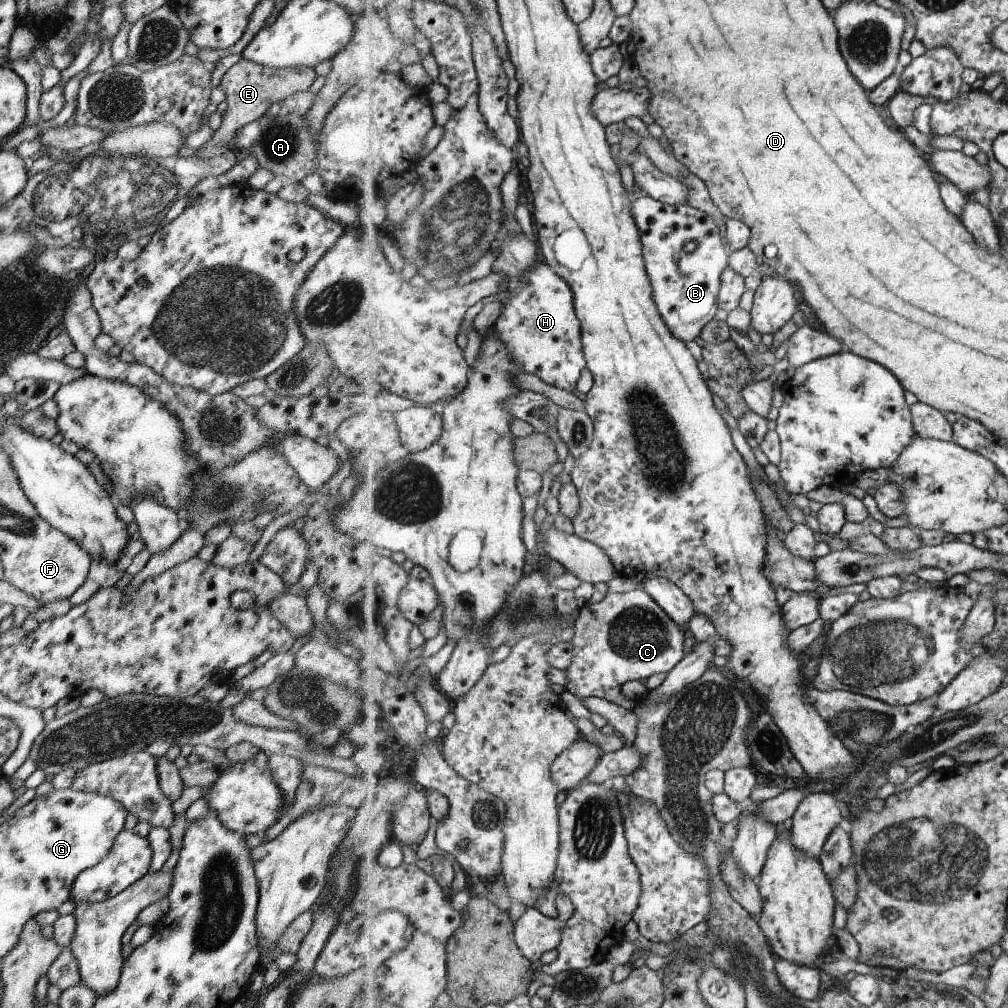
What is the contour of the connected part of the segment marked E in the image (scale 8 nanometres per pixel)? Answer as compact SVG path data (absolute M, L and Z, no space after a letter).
M243 58L236 61L220 80L220 86L225 94L225 102L228 106L227 111L222 116L220 127L212 134L210 141L196 149L195 156L200 159L210 159L219 156L223 151L229 150L228 142L233 139L237 128L251 121L256 121L270 108L273 102L307 91L316 78L315 73L314 69L304 66L274 69Z

